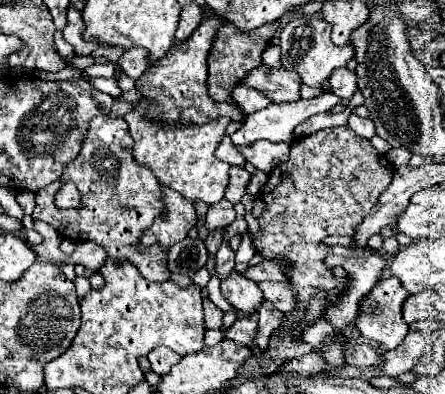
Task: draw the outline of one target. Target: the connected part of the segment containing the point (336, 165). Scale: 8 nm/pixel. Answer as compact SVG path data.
M347 125L321 129L291 143L289 159L271 171L267 183L259 191L267 207L259 217L261 235L253 239L253 247L263 259L285 257L293 265L289 269L289 283L295 293L299 293L299 309L295 309L295 313L285 313L281 329L285 329L285 325L299 325L299 317L303 317L303 309L315 289L331 293L327 305L345 289L349 277L335 279L331 269L325 267L323 259L329 247L321 245L321 239L327 235L353 235L357 225L387 191L393 173L395 167L387 157L381 155L369 139L355 135Z

